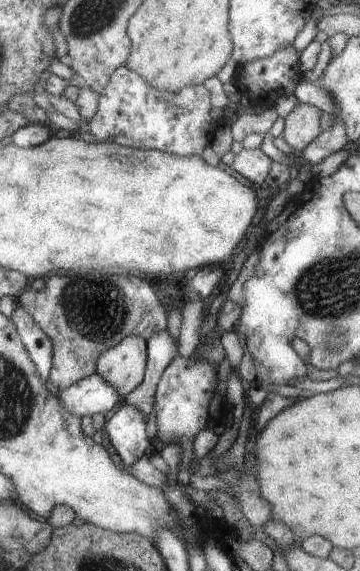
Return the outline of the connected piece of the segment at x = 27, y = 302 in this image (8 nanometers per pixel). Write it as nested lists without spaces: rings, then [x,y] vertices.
[[[99,271],[80,273],[52,273],[44,278],[45,287],[42,290],[33,288],[23,290],[17,298],[17,305],[28,310],[51,338],[53,353],[50,376],[47,381],[54,391],[61,391],[79,380],[92,376],[96,373],[96,361],[103,355],[105,350],[115,347],[127,336],[141,336],[145,341],[162,332],[167,327],[167,313],[161,305],[155,291],[149,287],[147,279],[139,279],[133,275],[102,274]]]

